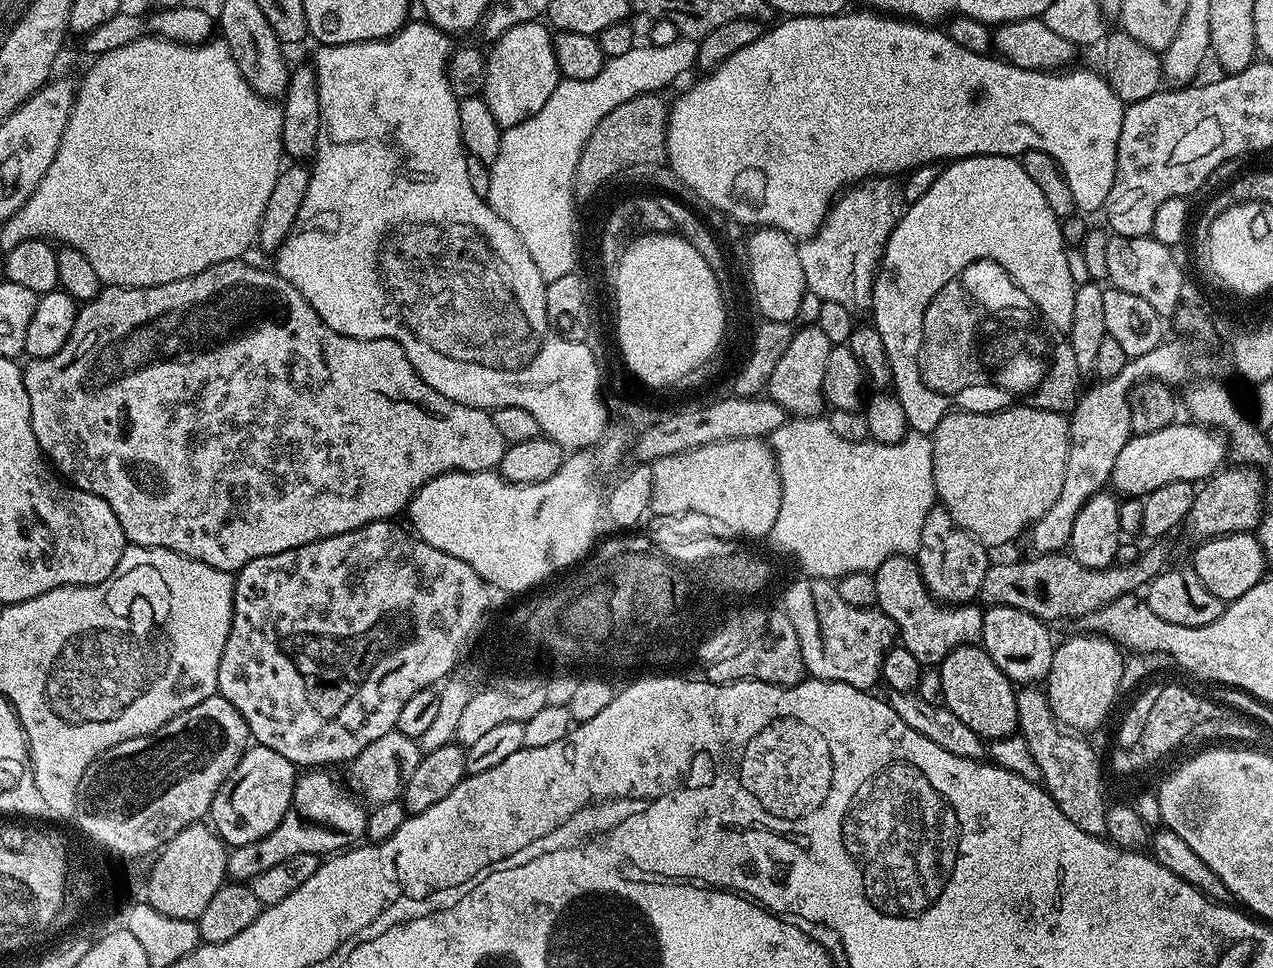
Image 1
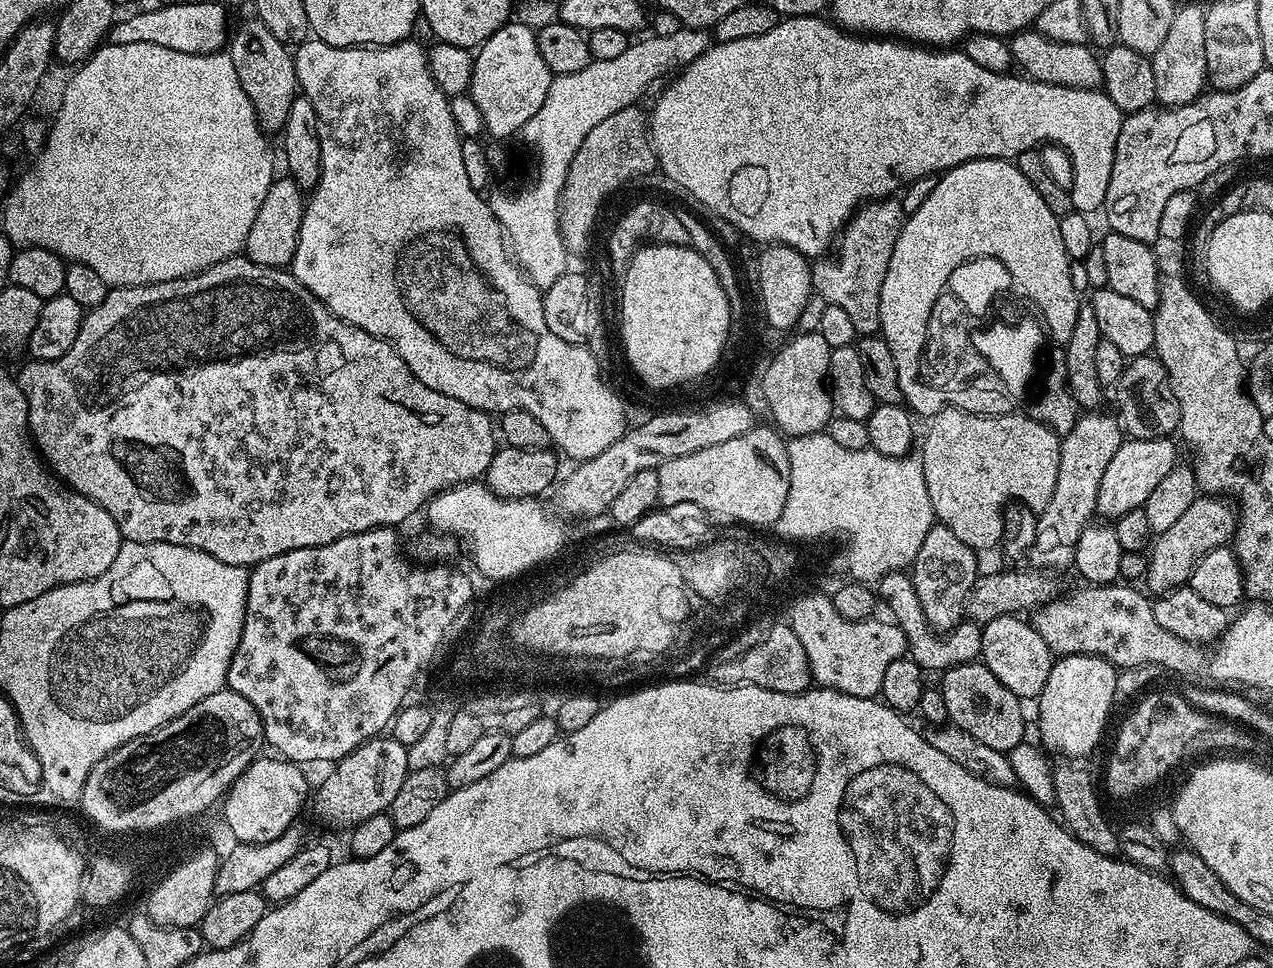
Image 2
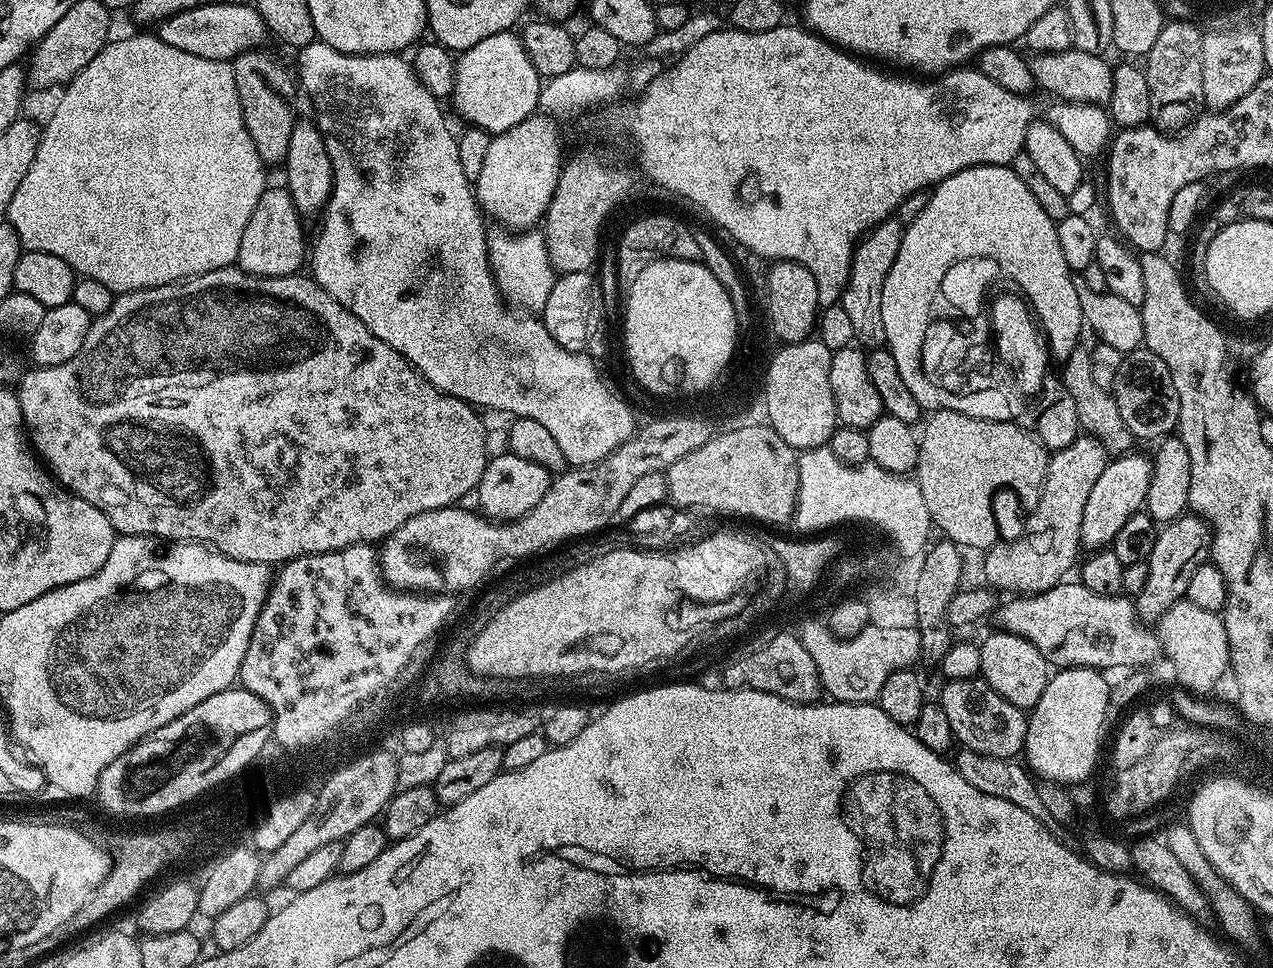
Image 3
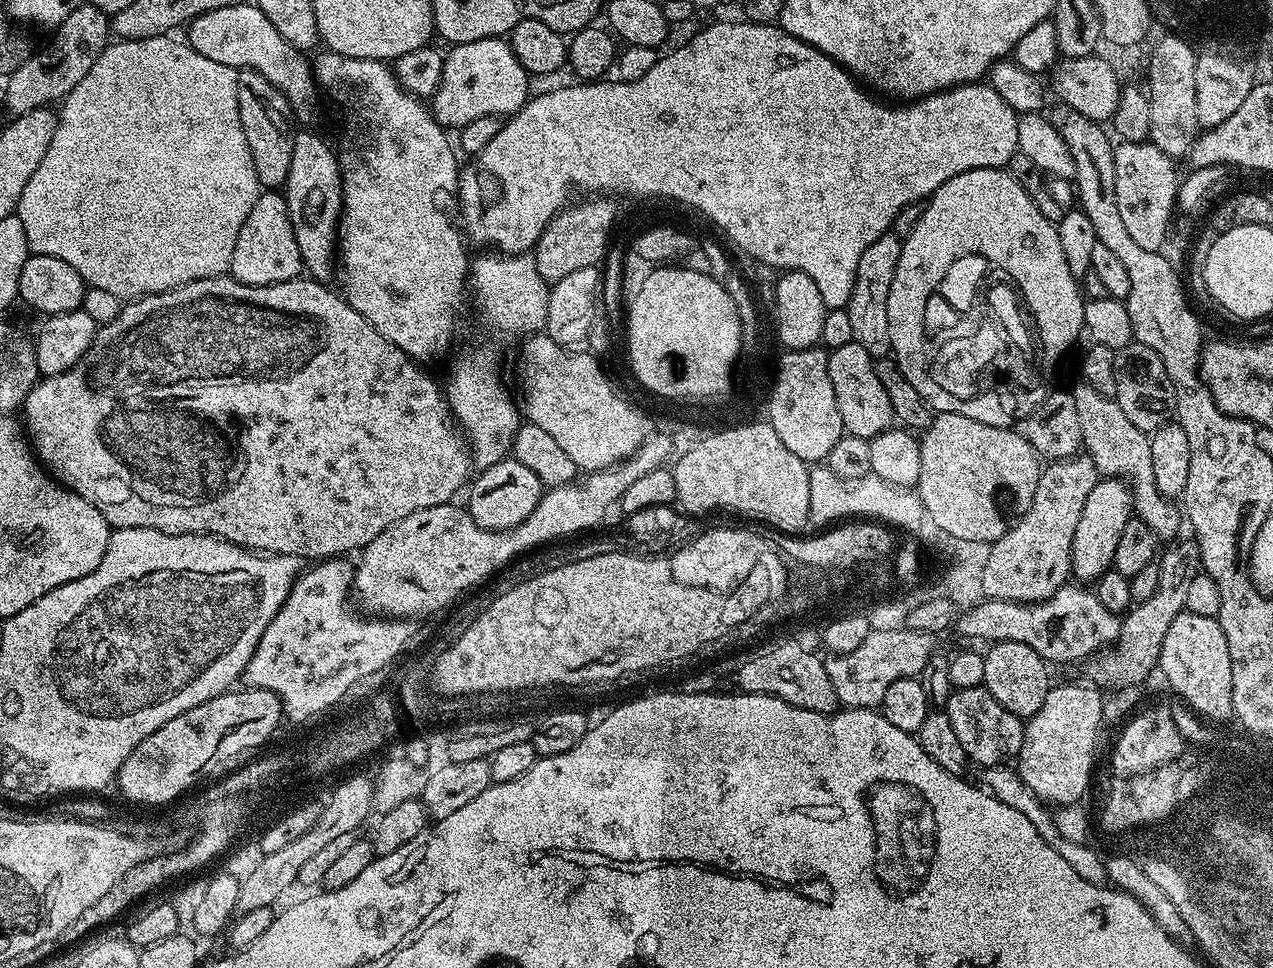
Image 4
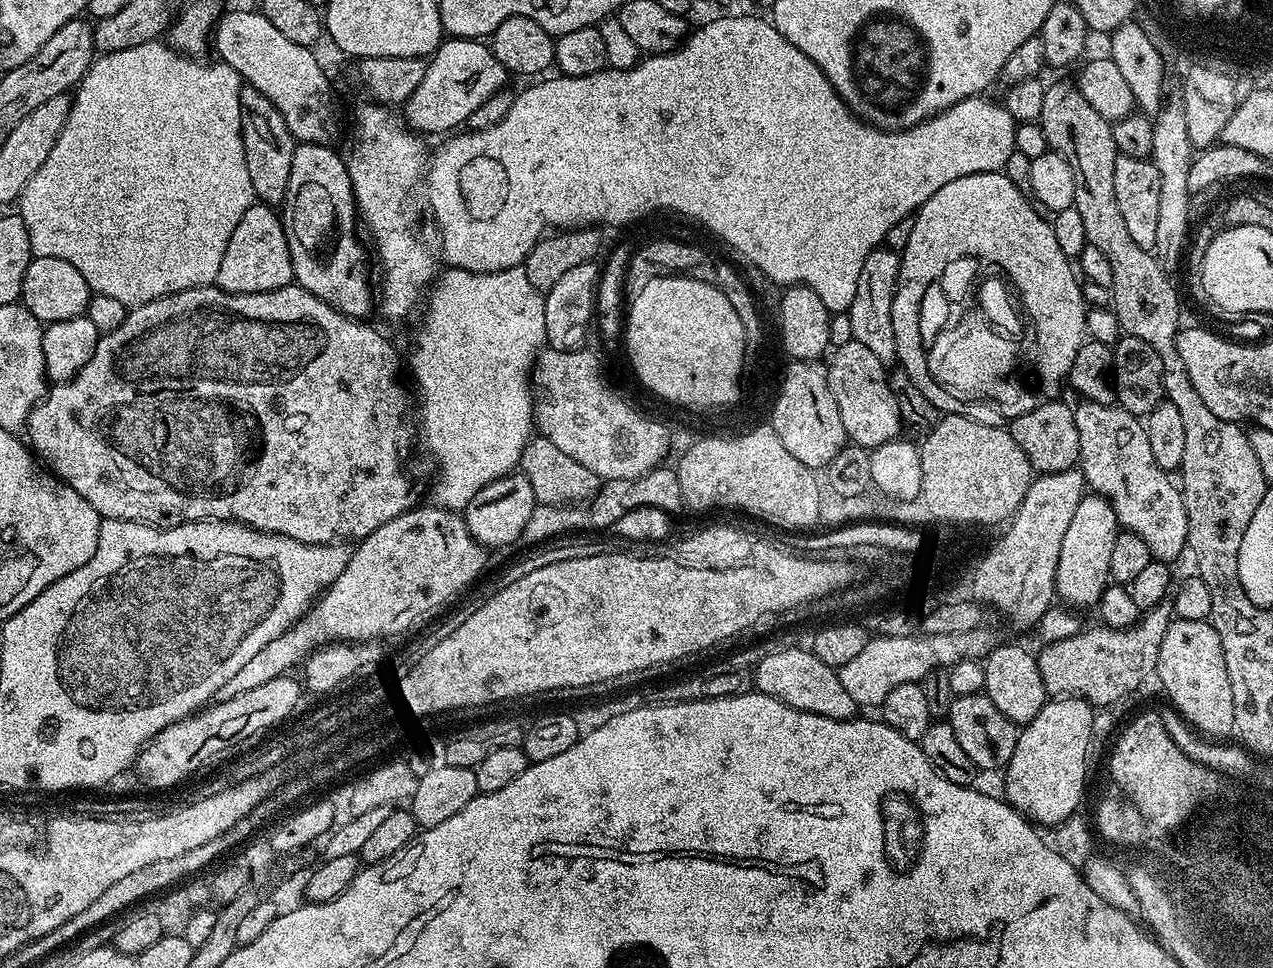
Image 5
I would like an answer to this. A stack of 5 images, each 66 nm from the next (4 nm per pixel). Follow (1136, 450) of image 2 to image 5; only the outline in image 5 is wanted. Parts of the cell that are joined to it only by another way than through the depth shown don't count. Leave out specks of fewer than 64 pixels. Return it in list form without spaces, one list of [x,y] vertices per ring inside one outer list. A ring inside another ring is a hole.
[[[1086,494],[1070,518],[1070,527],[1062,537],[1062,550],[1058,554],[1056,571],[1056,596],[1073,609],[1099,605],[1100,595],[1109,587],[1110,554],[1114,550],[1114,538],[1118,531],[1116,516],[1111,504],[1103,496]]]

